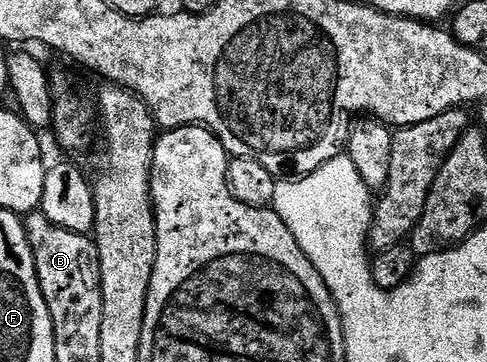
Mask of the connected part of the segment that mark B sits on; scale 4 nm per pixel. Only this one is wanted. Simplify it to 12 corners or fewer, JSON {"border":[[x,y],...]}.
{"border":[[26,221],[32,260],[40,260],[52,332],[74,326],[102,302],[83,232]]}

